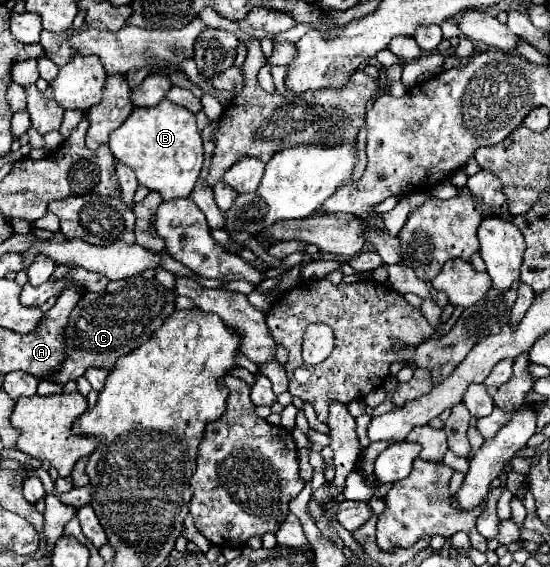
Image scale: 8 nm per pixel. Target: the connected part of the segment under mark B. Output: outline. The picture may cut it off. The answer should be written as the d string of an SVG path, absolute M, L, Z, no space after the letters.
M162 100L154 108L134 108L128 120L110 134L108 146L118 162L136 172L142 186L160 192L164 200L188 198L204 162L202 138L194 114L168 100Z

